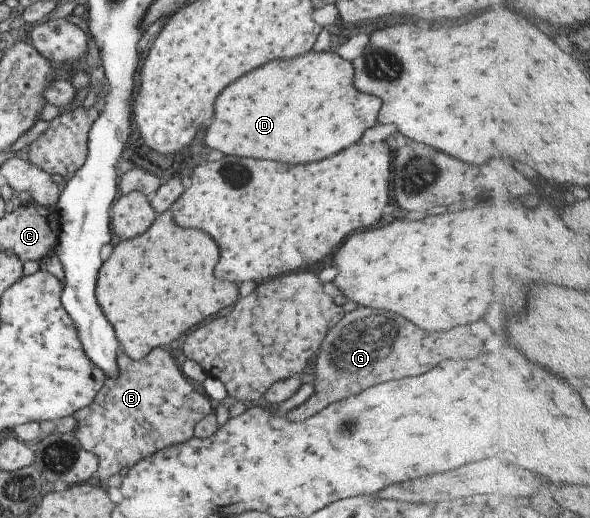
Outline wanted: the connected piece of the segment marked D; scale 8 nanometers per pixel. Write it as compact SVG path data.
M327 48L317 52L313 49L313 52L305 52L305 56L291 60L267 62L221 90L213 106L213 122L205 128L204 143L223 154L269 158L285 164L309 164L333 156L355 144L355 140L361 138L361 132L375 124L381 106L379 98L361 94L353 88L351 74L351 64Z

